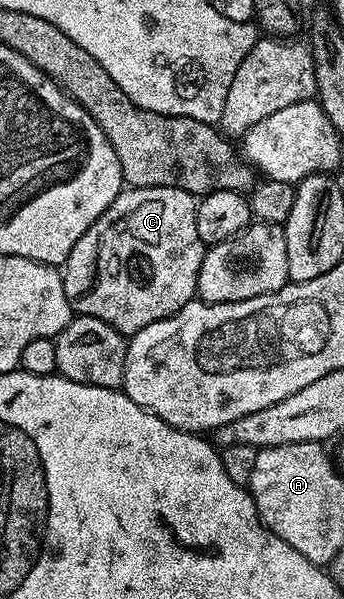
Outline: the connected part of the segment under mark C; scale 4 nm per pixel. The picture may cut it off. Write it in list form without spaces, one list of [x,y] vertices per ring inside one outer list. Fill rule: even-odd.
[[[129,187],[122,191],[113,200],[111,207],[107,207],[107,211],[103,211],[103,215],[99,215],[99,219],[95,219],[95,223],[81,236],[79,243],[75,243],[75,247],[71,247],[69,257],[63,266],[61,274],[63,287],[74,314],[103,319],[103,323],[115,327],[123,335],[132,335],[159,319],[167,319],[189,301],[194,300],[197,291],[197,280],[199,279],[199,267],[203,263],[207,248],[199,239],[199,231],[197,230],[197,202],[198,198],[194,194],[183,191],[179,187],[151,187],[150,189]]]

